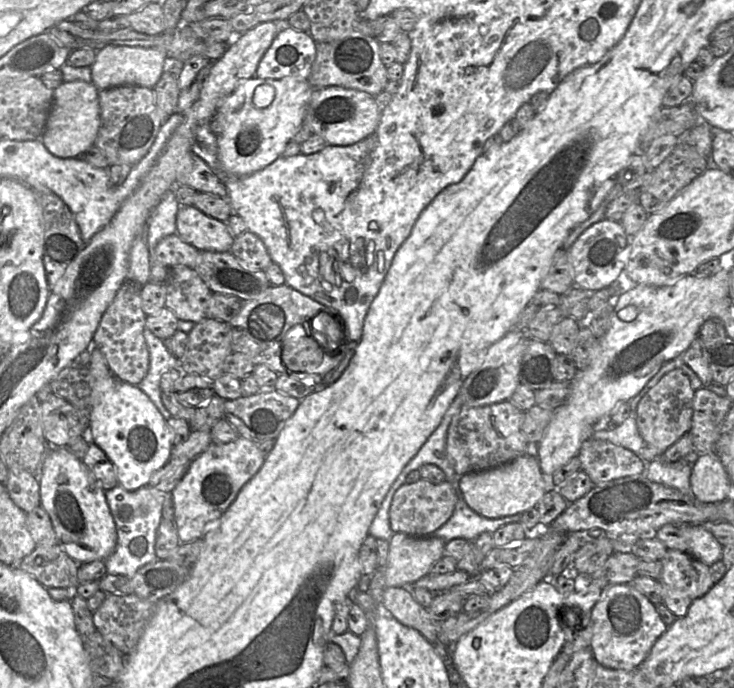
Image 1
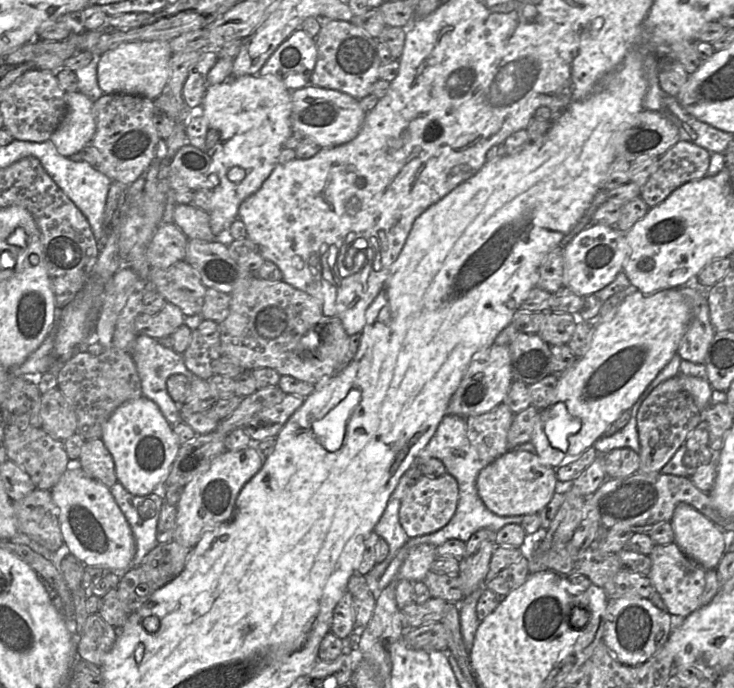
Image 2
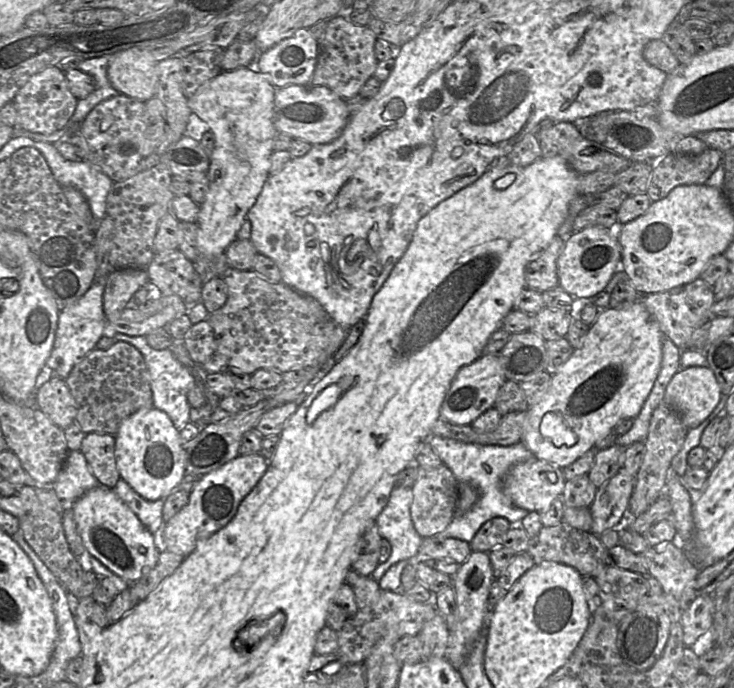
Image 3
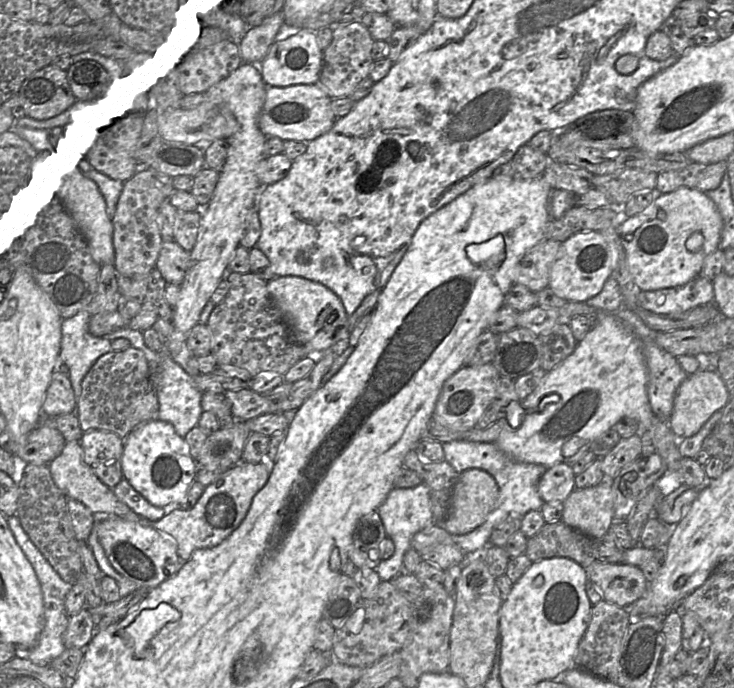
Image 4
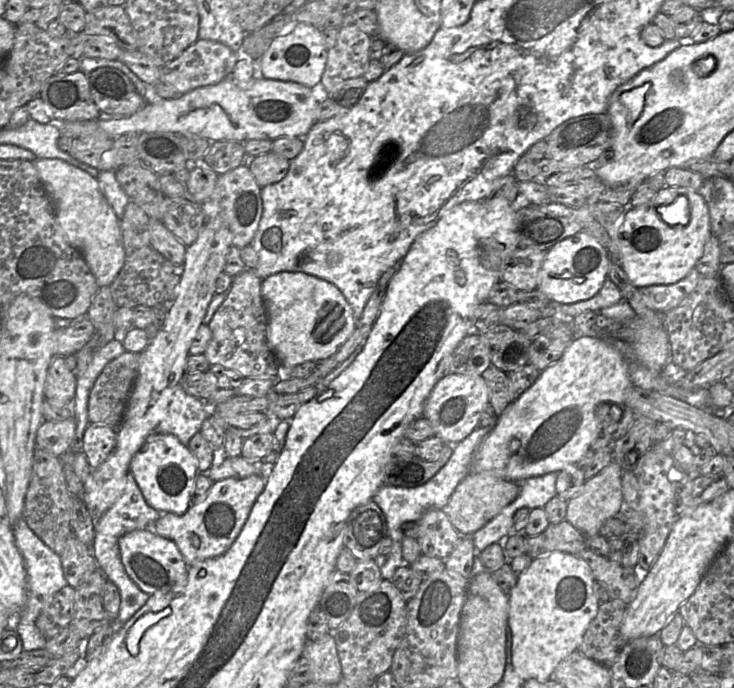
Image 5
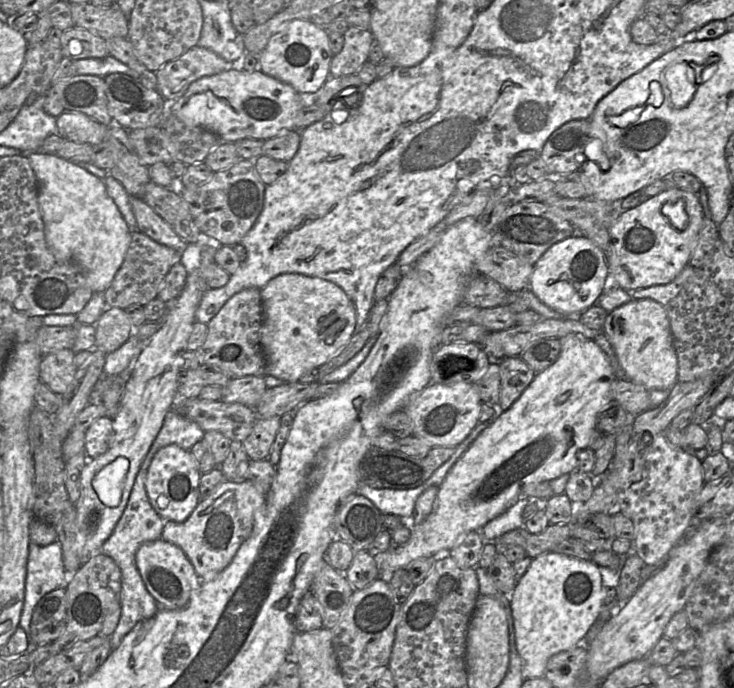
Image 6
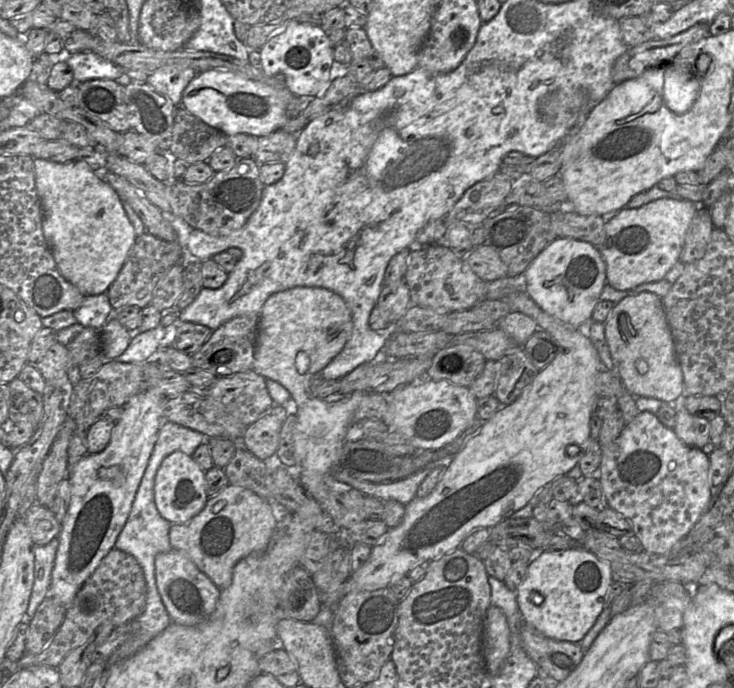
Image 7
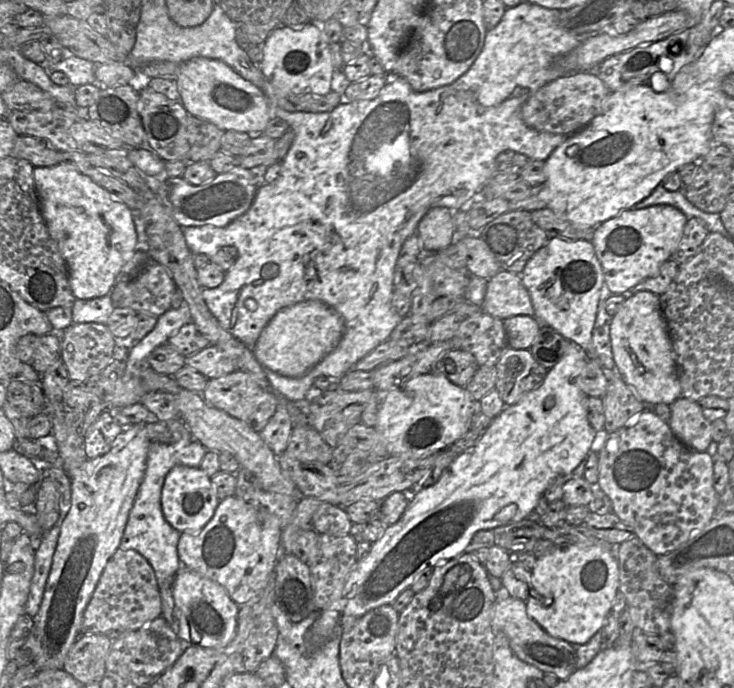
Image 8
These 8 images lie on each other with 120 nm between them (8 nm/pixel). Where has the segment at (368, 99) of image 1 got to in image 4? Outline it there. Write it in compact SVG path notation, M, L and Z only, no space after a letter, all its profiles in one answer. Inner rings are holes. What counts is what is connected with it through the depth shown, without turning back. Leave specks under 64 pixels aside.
M296 84L287 87L268 86L259 115L258 125L266 137L310 142L327 133L335 124L331 110L331 97L318 84Z

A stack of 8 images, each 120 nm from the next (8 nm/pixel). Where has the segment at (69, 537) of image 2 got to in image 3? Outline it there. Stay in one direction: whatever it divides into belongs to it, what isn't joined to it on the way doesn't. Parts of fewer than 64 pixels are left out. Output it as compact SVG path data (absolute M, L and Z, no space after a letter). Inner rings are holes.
M98 485L86 493L84 493L81 497L75 500L71 506L65 506L65 508L71 507L73 512L73 518L75 520L77 531L82 539L82 543L84 545L85 550L94 558L96 558L99 562L101 562L105 567L107 567L111 572L129 582L130 584L138 581L142 575L147 573L148 569L153 567L158 559L159 551L154 543L154 535L150 533L146 527L141 523L138 517L123 503L123 501L116 495L113 489L105 488L102 485Z

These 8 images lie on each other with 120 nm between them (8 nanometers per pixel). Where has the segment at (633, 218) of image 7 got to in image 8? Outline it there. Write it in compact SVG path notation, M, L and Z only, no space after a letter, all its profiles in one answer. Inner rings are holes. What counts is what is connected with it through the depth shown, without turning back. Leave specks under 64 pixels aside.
M671 205L625 209L594 228L592 244L612 295L622 295L640 282L655 277L681 240L687 216Z

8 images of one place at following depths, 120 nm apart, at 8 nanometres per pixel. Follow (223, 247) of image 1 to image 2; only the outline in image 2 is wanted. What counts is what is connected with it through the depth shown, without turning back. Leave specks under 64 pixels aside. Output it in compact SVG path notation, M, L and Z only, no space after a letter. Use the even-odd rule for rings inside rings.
M176 204L173 222L188 239L207 242L218 239L212 232L209 213L193 204Z

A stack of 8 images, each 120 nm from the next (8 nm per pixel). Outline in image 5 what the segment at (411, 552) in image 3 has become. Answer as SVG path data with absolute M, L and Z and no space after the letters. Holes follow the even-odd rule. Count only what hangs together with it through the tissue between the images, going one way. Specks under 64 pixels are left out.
M492 422L488 427L476 427L471 434L461 442L454 444L453 453L447 463L425 484L412 488L382 485L372 500L382 510L388 527L388 537L392 539L392 549L385 563L380 568L381 577L391 580L398 567L408 567L410 564L402 556L402 541L404 534L401 526L405 522L417 522L430 508L443 509L448 503L457 485L471 472L475 454L484 438L495 427Z

